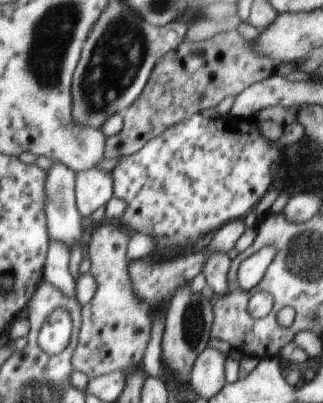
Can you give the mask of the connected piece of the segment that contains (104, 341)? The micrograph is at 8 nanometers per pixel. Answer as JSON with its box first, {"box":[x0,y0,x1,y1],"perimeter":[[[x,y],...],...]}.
{"box":[73,224,151,379],"perimeter":[[[104,224],[93,232],[92,241],[86,255],[92,262],[91,273],[97,283],[97,292],[94,298],[85,306],[81,306],[80,341],[73,354],[73,368],[86,374],[89,379],[112,372],[136,368],[143,360],[146,346],[151,336],[151,308],[146,302],[137,297],[133,290],[129,274],[129,261],[127,260],[127,245],[131,232],[124,229],[121,224]]]}

